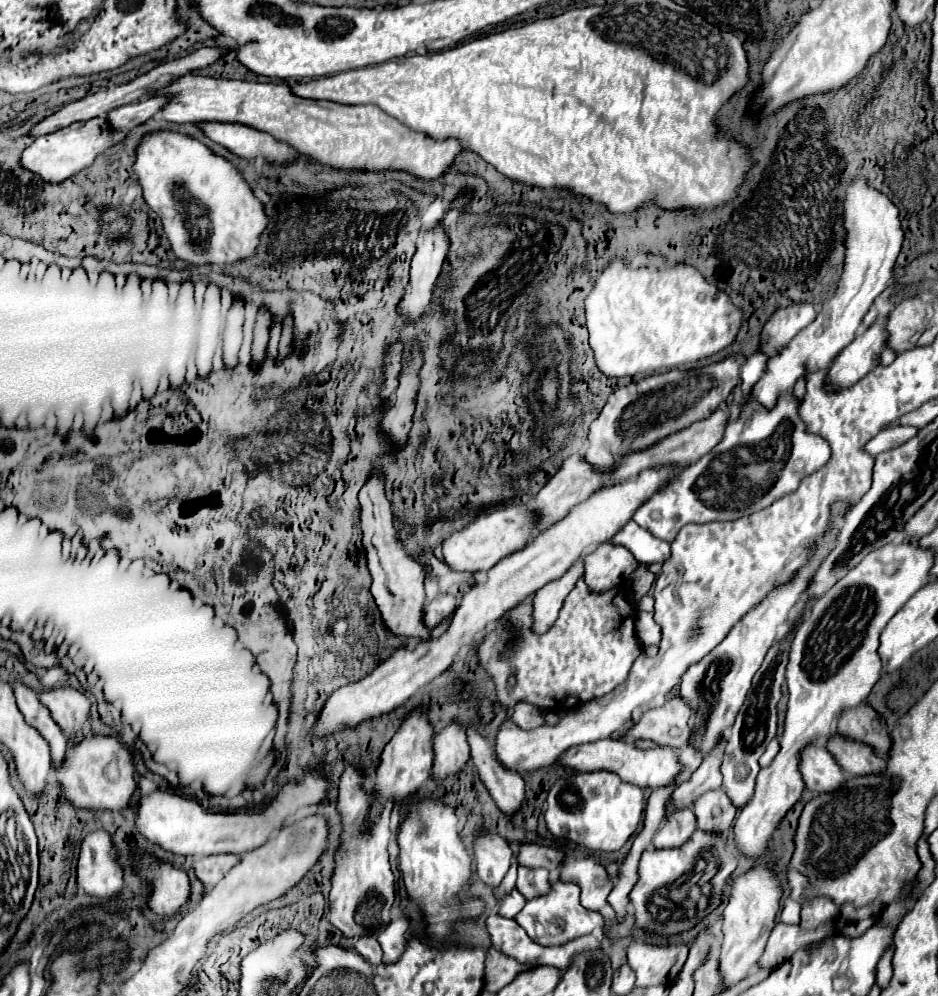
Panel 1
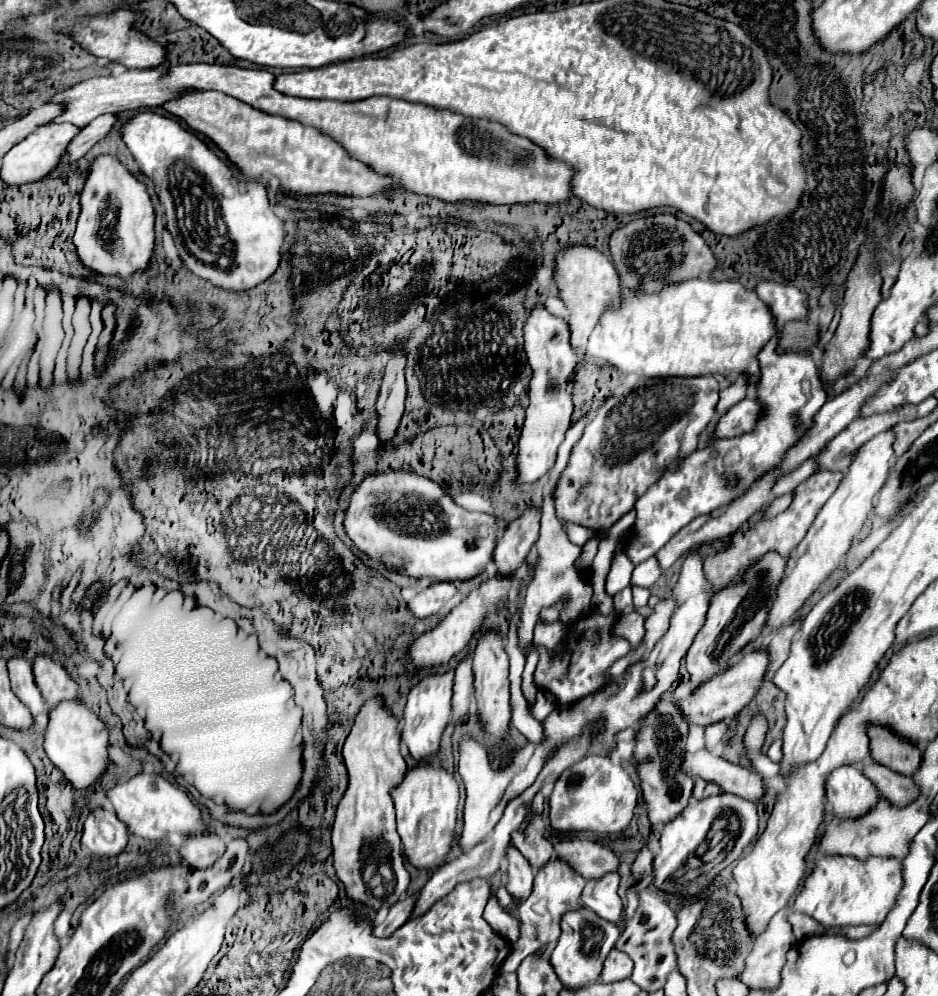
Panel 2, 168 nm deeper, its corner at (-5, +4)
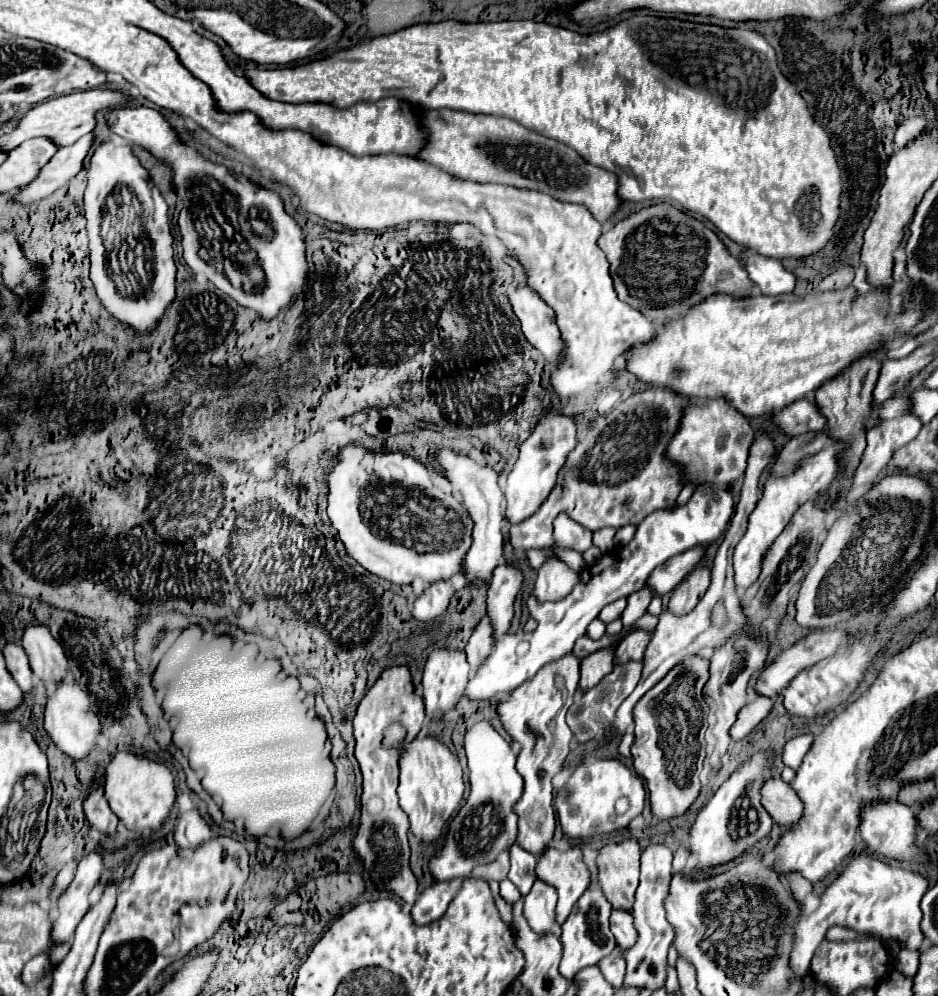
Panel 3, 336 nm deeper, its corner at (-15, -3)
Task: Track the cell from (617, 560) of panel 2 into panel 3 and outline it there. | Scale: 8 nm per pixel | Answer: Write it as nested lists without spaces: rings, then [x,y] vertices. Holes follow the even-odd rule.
[[[619,599],[619,601],[615,601],[615,603],[607,605],[607,607],[599,613],[599,617],[597,617],[597,619],[601,619],[605,625],[607,625],[607,623],[611,623],[611,621],[615,621],[615,619],[619,619],[619,617],[621,617],[621,613],[623,613],[625,605],[627,605],[627,601],[625,601],[625,599]]]

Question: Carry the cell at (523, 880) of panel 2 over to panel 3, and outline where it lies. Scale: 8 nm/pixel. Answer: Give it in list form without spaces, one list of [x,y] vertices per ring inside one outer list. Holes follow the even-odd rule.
[[[535,883],[529,895],[523,897],[525,901],[525,917],[533,931],[537,933],[553,933],[557,931],[555,921],[555,905],[557,905],[557,893],[547,883]]]

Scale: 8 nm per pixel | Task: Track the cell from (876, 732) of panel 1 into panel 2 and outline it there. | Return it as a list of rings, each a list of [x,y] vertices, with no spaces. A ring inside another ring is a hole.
[[[869,724],[867,736],[871,742],[871,760],[883,764],[899,774],[913,776],[921,764],[921,750],[915,742],[903,740],[899,734],[889,732],[887,726]]]

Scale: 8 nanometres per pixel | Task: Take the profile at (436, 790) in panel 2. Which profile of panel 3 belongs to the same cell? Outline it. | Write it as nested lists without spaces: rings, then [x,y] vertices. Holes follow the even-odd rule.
[[[391,723],[385,729],[383,743],[385,747],[403,748],[399,757],[399,803],[409,817],[413,835],[421,837],[425,843],[431,843],[441,835],[443,825],[449,821],[449,817],[453,817],[455,811],[461,807],[465,793],[463,771],[457,757],[437,737],[427,735],[425,738],[415,738],[410,743],[404,743],[405,735],[406,731],[399,723]]]

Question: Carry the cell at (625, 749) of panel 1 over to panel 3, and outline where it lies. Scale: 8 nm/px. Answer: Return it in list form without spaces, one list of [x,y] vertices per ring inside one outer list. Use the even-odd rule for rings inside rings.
[[[769,779],[763,789],[763,807],[769,811],[773,821],[785,831],[791,829],[803,817],[803,801],[793,787],[781,779]]]

